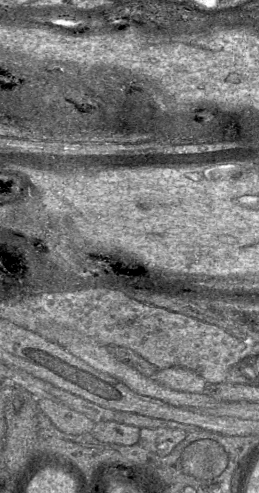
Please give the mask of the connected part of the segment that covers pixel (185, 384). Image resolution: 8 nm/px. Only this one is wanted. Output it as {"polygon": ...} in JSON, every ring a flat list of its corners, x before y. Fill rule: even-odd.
{"polygon":[[182,366,159,369,150,378,173,390,192,393,202,393,208,385,199,373]]}

